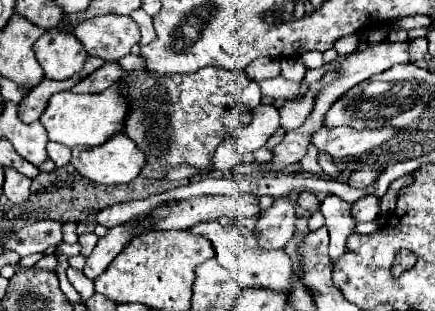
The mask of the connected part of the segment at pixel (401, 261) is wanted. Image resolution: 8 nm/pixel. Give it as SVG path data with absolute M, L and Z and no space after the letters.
M400 250L400 252L396 254L392 274L394 274L394 276L400 276L400 272L412 268L414 264L416 264L416 254L414 254L414 252L408 252L408 250Z

